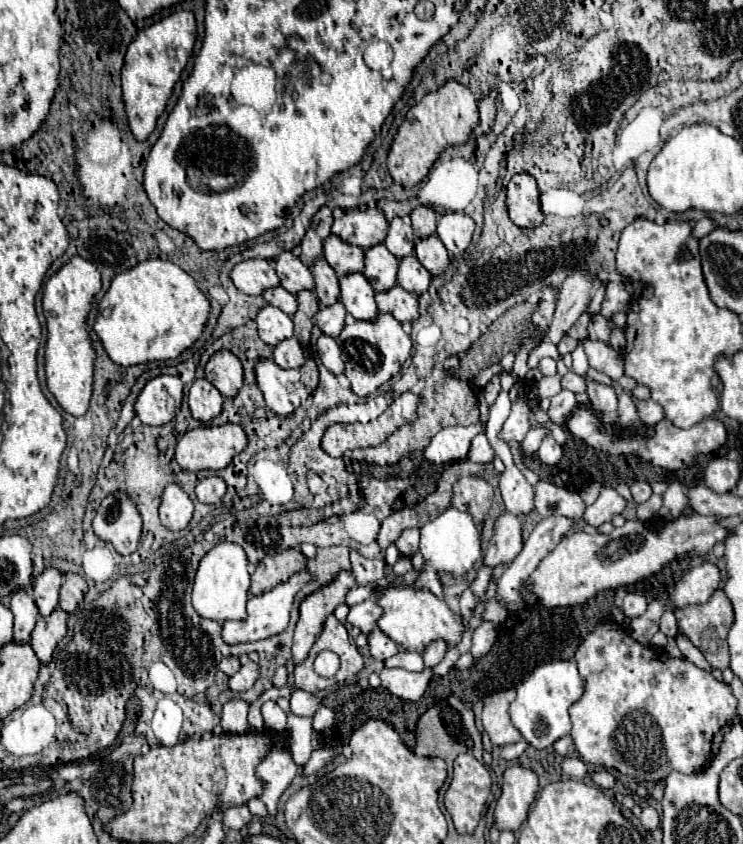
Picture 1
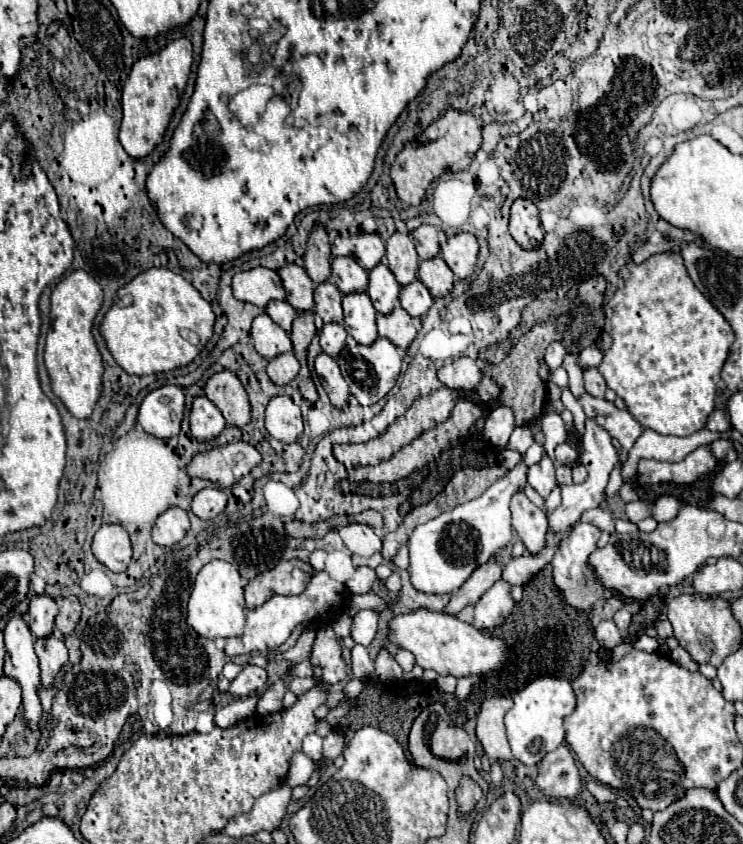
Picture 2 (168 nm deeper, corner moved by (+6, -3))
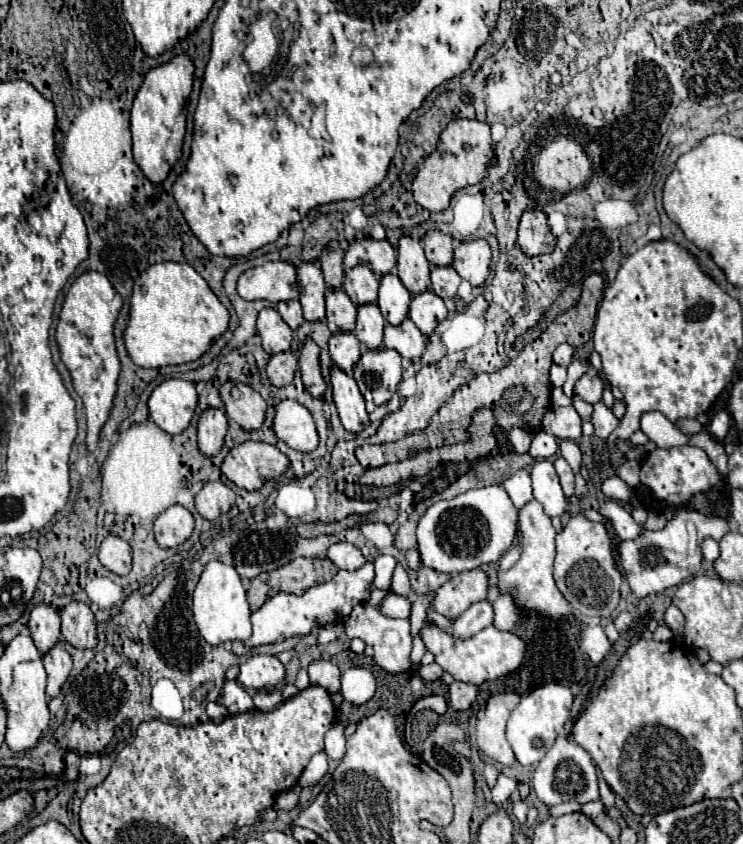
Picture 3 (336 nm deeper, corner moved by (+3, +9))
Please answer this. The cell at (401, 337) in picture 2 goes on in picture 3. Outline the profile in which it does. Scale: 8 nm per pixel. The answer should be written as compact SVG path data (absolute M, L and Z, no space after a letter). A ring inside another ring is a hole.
M405 318L399 326L385 324L385 342L383 344L387 348L395 348L407 360L417 360L417 358L421 358L421 354L425 350L425 336L411 322L411 318Z

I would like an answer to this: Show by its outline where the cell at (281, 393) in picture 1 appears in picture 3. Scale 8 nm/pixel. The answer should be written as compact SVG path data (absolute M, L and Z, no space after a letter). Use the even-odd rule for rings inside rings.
M281 400L275 406L273 430L279 440L297 452L311 452L319 444L311 412L297 400Z

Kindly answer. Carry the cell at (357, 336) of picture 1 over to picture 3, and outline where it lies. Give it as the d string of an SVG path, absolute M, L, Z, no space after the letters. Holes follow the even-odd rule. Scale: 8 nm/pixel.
M361 344L361 358L353 366L353 376L365 400L379 406L393 396L401 380L401 370L401 356L397 350L369 350Z

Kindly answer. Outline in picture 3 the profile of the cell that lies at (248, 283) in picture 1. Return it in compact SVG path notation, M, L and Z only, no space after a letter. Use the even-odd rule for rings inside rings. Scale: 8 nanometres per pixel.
M265 262L249 268L239 276L237 292L245 300L269 300L273 304L295 300L299 298L295 266L289 262Z

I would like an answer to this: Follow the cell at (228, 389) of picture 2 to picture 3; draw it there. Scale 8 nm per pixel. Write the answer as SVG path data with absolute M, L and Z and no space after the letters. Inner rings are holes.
M227 380L219 392L227 418L235 420L245 430L255 430L263 424L267 404L263 402L261 394L255 392L249 384Z

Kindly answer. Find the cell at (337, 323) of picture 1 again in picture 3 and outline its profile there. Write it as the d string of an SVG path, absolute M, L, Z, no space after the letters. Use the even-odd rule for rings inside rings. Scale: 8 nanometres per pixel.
M337 330L329 338L329 354L333 358L333 364L351 374L351 366L355 364L355 358L359 358L359 340L353 332Z

